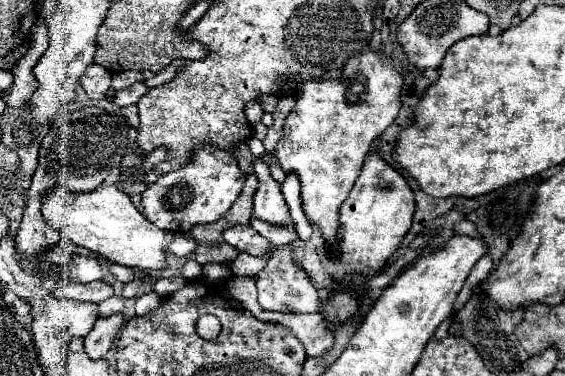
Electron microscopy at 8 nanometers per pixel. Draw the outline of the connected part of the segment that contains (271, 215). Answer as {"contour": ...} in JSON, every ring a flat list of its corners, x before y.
{"contour":[[253,159,251,169,259,179,253,197,253,215,273,225,291,225,293,219,289,217,287,203,281,195,281,185,271,177,267,163,263,163,261,159]]}

